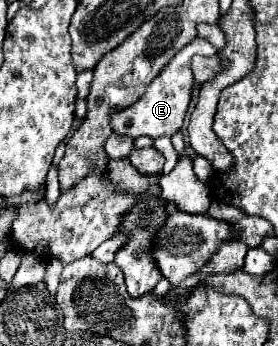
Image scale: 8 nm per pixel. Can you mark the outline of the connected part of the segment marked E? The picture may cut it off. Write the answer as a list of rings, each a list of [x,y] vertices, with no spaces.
[[[196,37],[191,44],[187,44],[183,50],[179,50],[171,62],[161,70],[161,74],[147,86],[145,94],[131,104],[125,110],[117,110],[111,114],[111,130],[121,136],[129,138],[139,138],[139,136],[149,136],[149,138],[159,138],[159,136],[173,136],[175,132],[181,130],[185,114],[189,110],[191,94],[195,88],[193,72],[191,72],[191,58],[195,55],[211,57],[217,50],[203,38]]]

